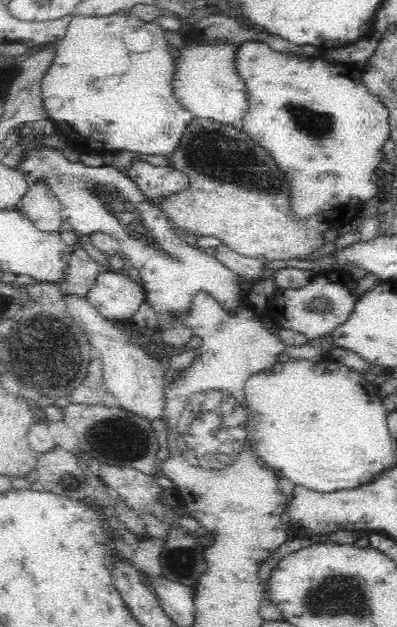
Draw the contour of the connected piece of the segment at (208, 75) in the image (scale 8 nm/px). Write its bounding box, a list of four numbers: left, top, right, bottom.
[172,40,249,126]

